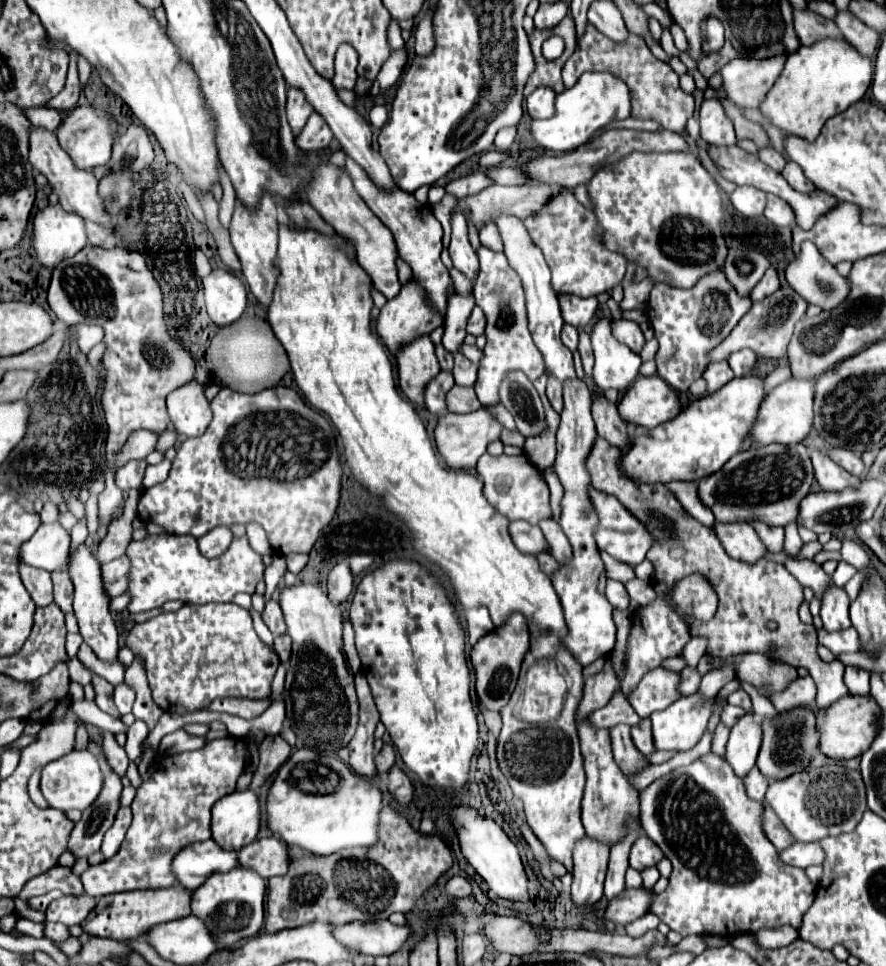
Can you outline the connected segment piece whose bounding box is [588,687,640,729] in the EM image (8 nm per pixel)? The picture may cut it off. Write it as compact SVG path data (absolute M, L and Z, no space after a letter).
M618 687L618 691L612 695L612 699L608 701L606 707L594 711L588 717L588 723L592 727L598 727L598 729L608 729L610 725L618 725L618 723L636 725L638 721L640 721L640 717L634 713L632 705L626 701L622 687Z

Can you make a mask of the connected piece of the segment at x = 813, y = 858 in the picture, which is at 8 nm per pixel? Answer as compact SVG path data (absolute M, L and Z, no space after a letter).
M794 843L794 845L790 845L788 849L780 851L780 859L782 859L786 865L806 869L806 867L810 867L810 865L822 865L824 853L822 853L820 843L814 843L814 845Z

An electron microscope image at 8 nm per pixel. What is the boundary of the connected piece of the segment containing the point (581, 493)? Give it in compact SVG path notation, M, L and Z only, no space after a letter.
M582 379L570 381L570 385L564 385L564 411L562 421L556 431L556 447L558 455L554 461L556 475L564 487L564 497L560 501L560 519L558 525L566 533L570 545L572 545L572 557L566 563L558 563L558 569L550 575L550 581L558 593L558 599L564 609L564 619L568 633L562 639L562 645L572 653L572 657L580 665L590 665L600 657L606 657L610 649L614 649L616 643L616 625L612 619L614 607L608 603L606 595L598 591L600 575L606 571L604 563L600 559L600 551L594 543L594 531L598 525L598 513L594 509L594 503L590 499L590 473L586 469L586 459L590 455L590 449L594 445L596 433L594 433L594 421L590 415L592 397Z

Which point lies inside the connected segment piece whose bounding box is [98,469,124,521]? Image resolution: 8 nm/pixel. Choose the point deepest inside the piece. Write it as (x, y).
(111, 497)

